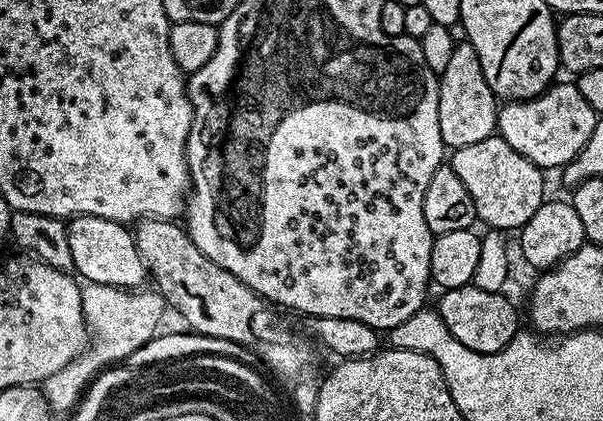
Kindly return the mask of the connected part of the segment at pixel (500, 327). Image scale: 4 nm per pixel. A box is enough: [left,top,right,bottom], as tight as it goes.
[437,283,520,354]

